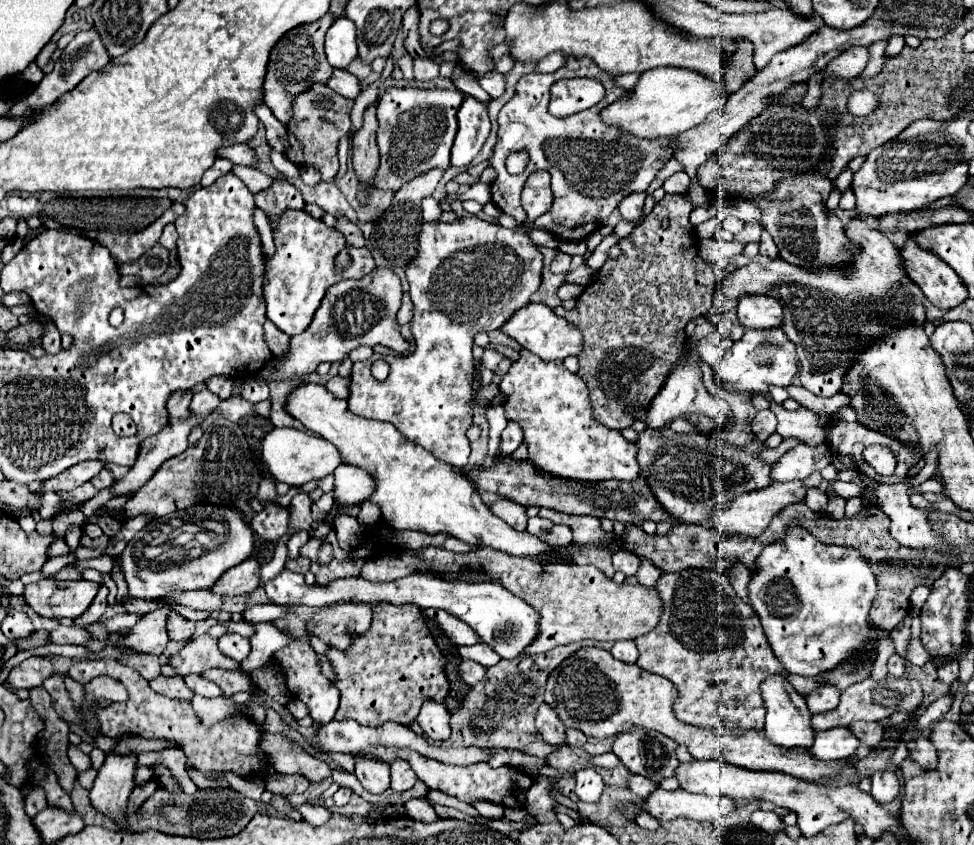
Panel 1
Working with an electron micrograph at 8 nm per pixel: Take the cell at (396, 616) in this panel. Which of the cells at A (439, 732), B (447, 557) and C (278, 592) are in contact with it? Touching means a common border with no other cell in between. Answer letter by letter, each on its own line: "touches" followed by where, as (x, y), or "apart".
A: touches (425, 700)
B: apart
C: touches (399, 604)

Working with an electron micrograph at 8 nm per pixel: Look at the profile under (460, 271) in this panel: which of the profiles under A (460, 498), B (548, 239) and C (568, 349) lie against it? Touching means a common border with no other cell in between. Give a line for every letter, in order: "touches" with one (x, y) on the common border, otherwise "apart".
A: touches (402, 434)
B: touches (531, 237)
C: touches (513, 312)

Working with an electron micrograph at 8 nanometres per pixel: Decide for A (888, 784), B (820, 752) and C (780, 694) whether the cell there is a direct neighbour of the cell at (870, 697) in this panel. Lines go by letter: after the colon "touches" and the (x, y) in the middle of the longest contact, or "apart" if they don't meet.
A: apart
B: touches (831, 728)
C: touches (811, 724)

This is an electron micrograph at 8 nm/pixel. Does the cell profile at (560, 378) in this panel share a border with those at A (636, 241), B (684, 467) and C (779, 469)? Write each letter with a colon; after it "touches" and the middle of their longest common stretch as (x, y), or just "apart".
A: touches (591, 408)
B: touches (636, 459)
C: apart

